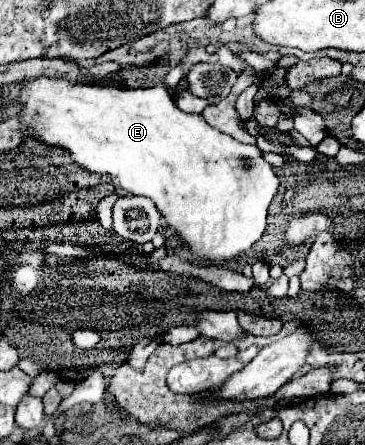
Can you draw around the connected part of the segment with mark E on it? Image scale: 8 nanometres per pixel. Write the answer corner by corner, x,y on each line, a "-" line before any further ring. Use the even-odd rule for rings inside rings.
42,76
24,80
18,100
24,104
20,128
28,136
36,136
50,146
66,148
82,168
110,174
126,192
150,198
168,228
180,236
182,246
204,260
206,266
218,266
220,262
238,258
264,234
266,212
278,192
276,168
264,160
258,146
234,140
226,132
210,126
200,114
182,112
162,84
152,88
114,88

